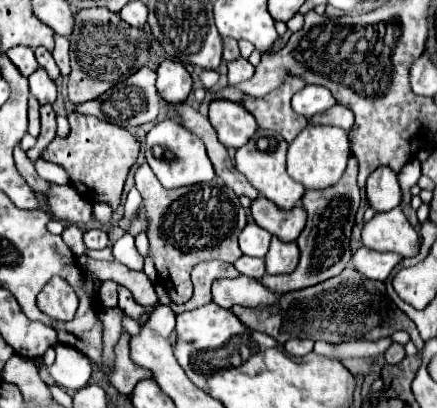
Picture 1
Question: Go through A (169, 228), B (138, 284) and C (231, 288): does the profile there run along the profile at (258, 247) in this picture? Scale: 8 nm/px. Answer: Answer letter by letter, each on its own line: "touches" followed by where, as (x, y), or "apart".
A: touches (238, 239)
B: apart
C: apart

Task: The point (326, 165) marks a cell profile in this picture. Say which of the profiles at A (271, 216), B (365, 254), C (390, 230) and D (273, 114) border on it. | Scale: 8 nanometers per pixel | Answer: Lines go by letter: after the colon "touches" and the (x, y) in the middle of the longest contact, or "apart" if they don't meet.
A: apart
B: apart
C: apart
D: touches (298, 134)

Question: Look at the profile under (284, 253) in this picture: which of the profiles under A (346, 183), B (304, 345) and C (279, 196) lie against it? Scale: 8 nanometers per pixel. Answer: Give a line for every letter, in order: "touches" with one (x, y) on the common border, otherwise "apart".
A: touches (294, 268)
B: apart
C: apart

